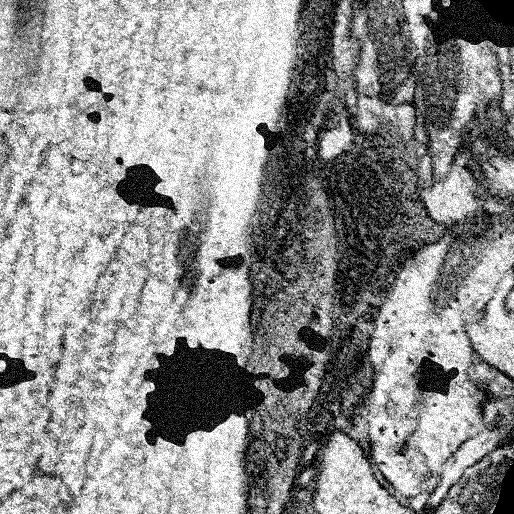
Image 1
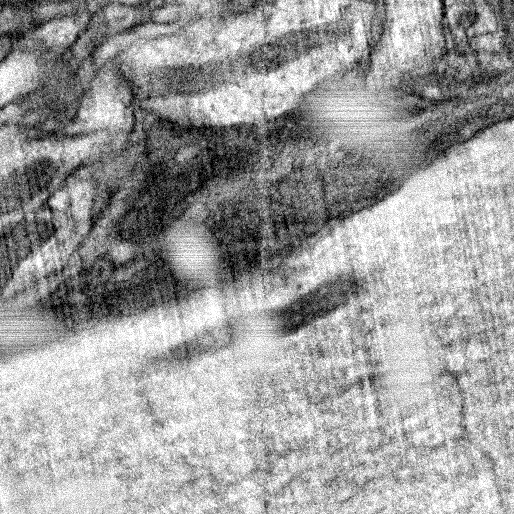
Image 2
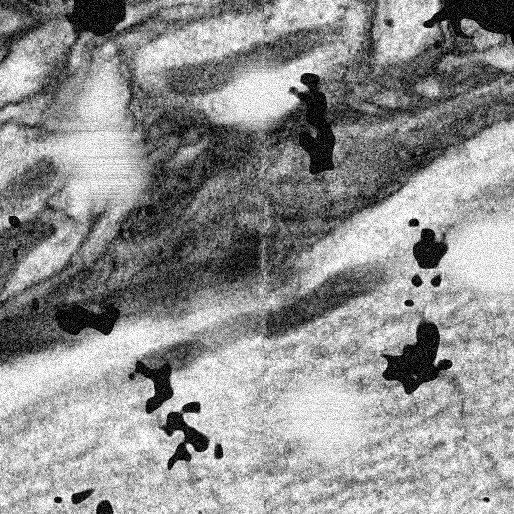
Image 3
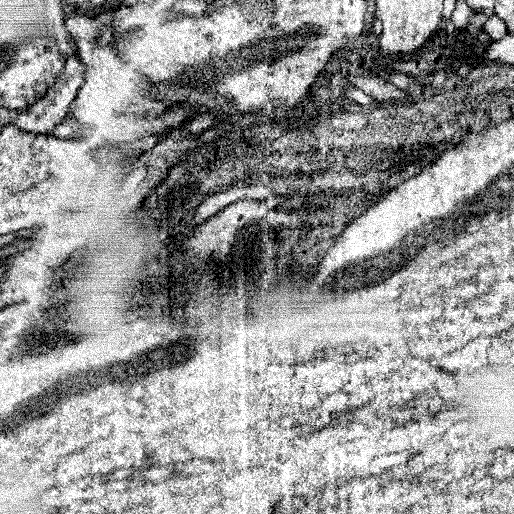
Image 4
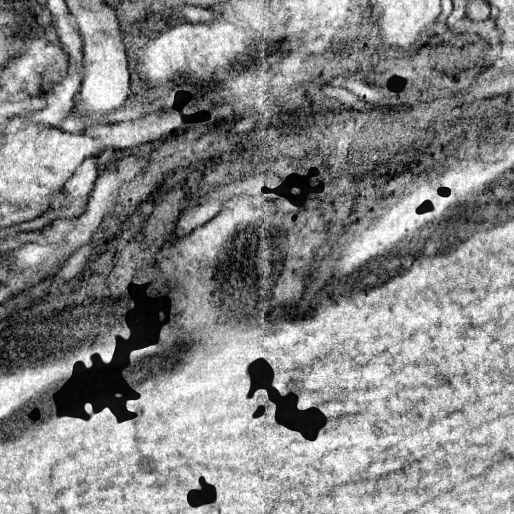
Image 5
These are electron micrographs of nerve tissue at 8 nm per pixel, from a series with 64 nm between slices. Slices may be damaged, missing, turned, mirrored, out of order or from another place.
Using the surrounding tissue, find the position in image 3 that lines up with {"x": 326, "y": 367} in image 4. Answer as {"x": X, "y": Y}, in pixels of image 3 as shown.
{"x": 322, "y": 373}

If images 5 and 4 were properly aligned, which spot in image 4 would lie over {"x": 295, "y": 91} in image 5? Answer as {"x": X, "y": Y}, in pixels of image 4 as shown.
{"x": 299, "y": 85}

